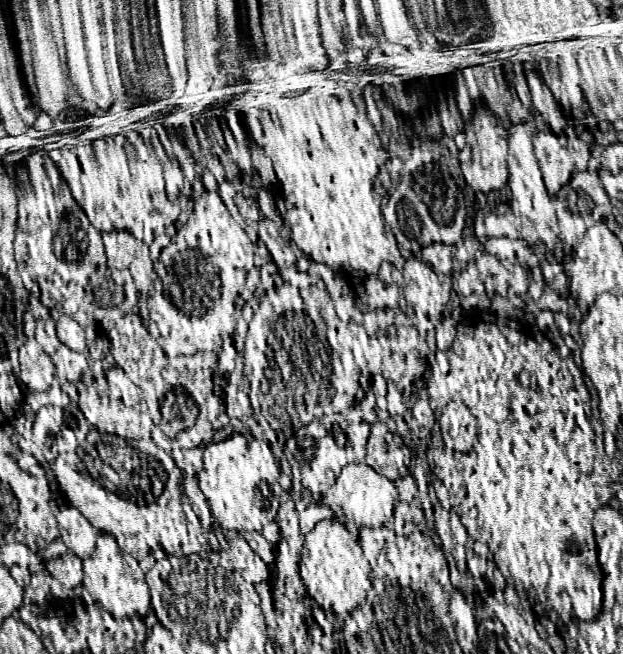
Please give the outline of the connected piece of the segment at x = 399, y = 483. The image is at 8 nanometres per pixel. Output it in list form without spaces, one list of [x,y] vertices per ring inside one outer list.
[[[403,476],[403,478],[395,480],[395,488],[397,488],[399,498],[401,498],[403,502],[409,502],[409,504],[411,504],[411,502],[415,500],[417,485],[412,476]]]

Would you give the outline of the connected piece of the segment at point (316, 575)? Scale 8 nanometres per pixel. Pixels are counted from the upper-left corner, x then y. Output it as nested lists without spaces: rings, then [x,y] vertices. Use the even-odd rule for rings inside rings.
[[[321,520],[311,532],[303,536],[299,576],[305,584],[308,596],[319,604],[326,619],[333,625],[336,614],[347,614],[365,602],[371,590],[371,568],[365,560],[359,542],[335,520]]]

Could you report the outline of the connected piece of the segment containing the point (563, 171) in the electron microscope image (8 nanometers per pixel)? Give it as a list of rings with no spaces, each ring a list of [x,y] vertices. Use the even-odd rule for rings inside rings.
[[[539,130],[533,140],[533,146],[535,146],[535,158],[543,174],[543,182],[549,194],[555,198],[557,192],[571,180],[571,174],[575,172],[573,156],[567,150],[567,140],[563,136]]]

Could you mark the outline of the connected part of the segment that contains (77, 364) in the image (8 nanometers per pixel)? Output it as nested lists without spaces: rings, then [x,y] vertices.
[[[61,346],[51,360],[55,364],[55,378],[61,384],[81,380],[83,372],[87,370],[87,354],[69,350],[67,346]]]

